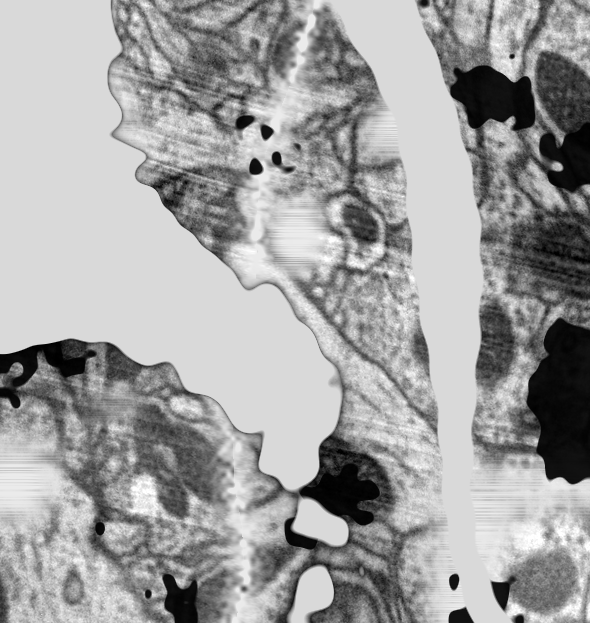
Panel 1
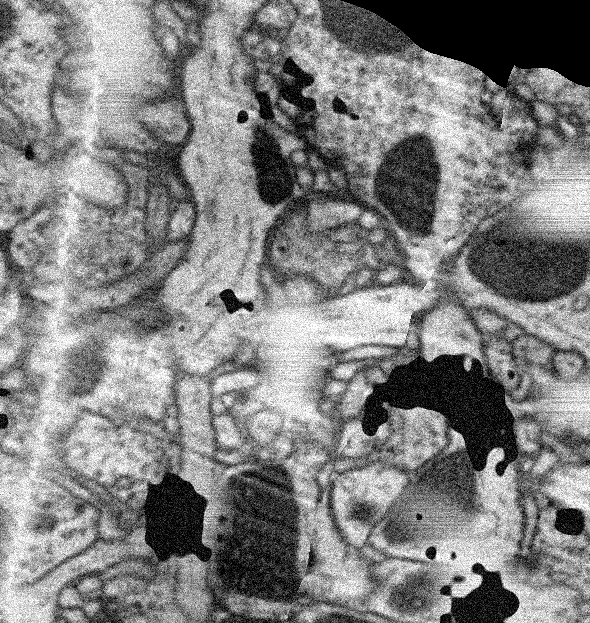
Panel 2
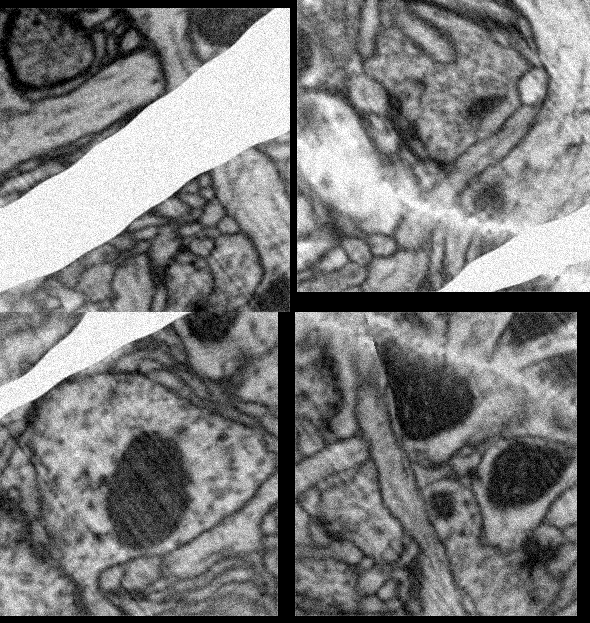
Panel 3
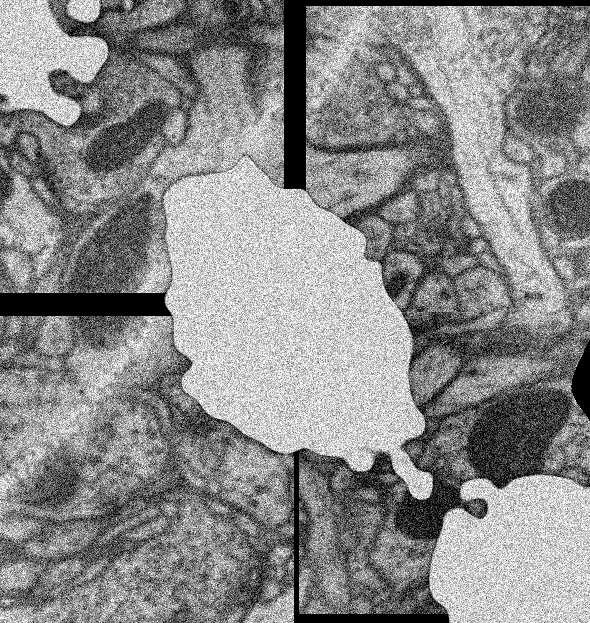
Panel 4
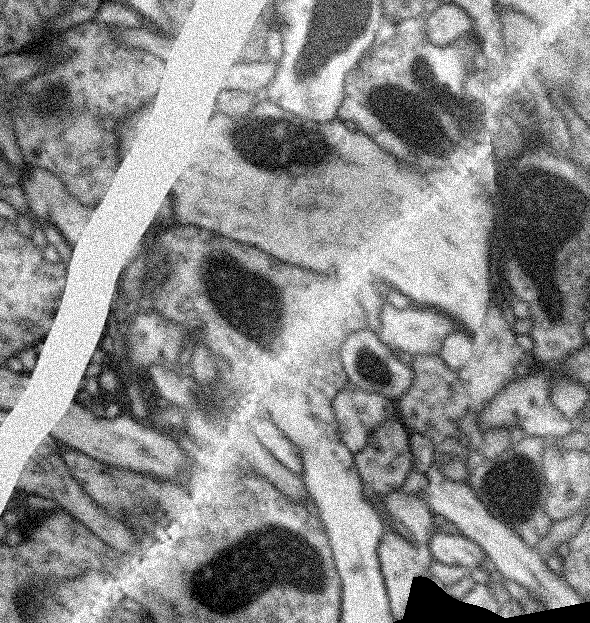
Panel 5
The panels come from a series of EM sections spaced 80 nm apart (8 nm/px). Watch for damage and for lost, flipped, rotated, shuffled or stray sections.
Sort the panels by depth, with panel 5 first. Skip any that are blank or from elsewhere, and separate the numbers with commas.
5, 1, 4, 3, 2

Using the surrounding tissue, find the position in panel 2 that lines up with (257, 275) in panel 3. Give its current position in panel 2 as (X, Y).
(440, 444)

